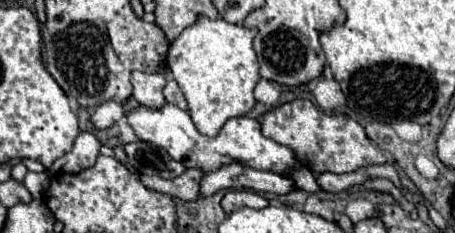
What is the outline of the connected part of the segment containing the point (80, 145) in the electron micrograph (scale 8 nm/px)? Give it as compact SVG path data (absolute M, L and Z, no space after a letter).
M81 131L75 139L73 149L53 163L51 173L59 173L61 169L67 173L79 173L79 171L83 171L95 163L99 149L101 149L99 139L93 133Z

